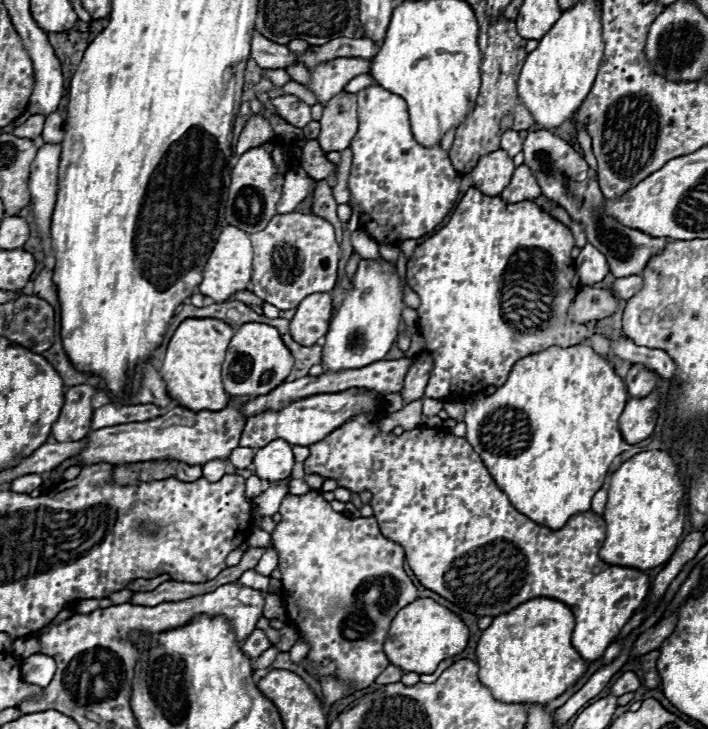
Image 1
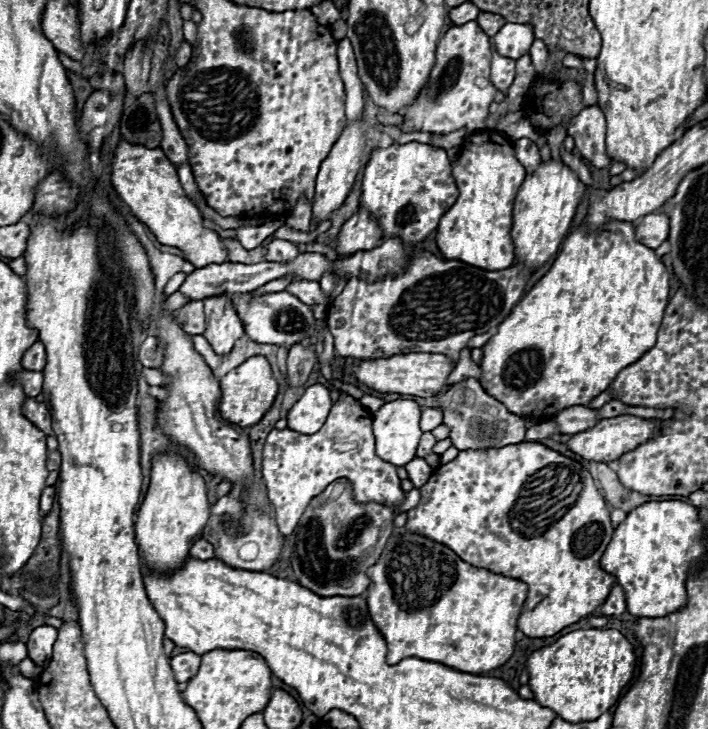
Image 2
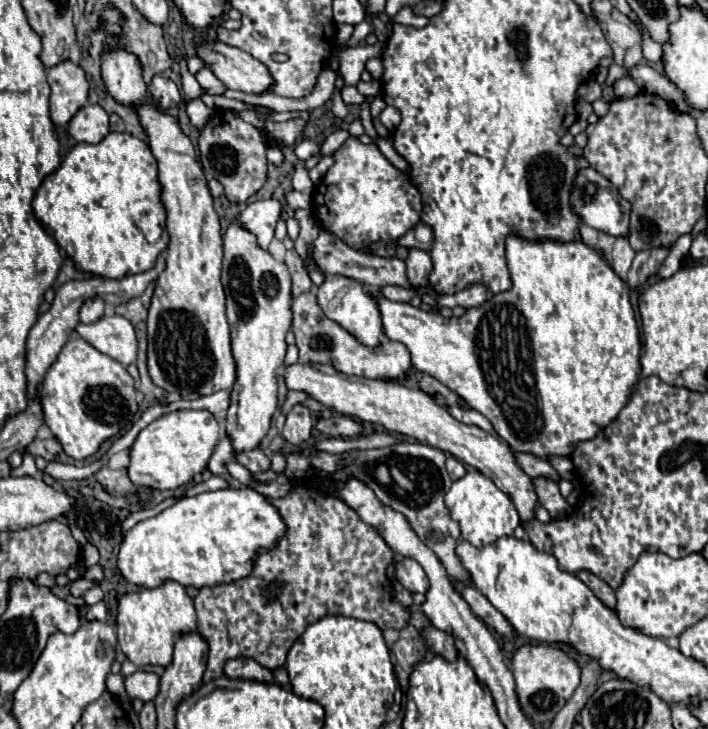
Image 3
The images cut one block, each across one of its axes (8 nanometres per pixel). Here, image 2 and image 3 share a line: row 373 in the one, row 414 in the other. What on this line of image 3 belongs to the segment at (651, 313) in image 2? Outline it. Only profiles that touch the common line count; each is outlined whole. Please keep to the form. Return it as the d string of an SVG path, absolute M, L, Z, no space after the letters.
M510 236L506 242L506 258L508 258L508 268L510 268L510 276L512 276L512 288L504 294L494 294L480 308L468 308L462 318L454 318L454 316L442 318L438 312L424 312L424 310L414 308L414 306L404 304L404 302L390 302L378 294L376 300L380 306L380 314L382 314L384 334L390 340L406 344L416 370L434 376L444 386L448 386L452 392L456 392L464 402L468 402L470 408L484 414L492 422L498 436L514 452L526 452L526 454L532 454L532 456L542 458L542 460L546 460L550 456L570 456L576 450L578 442L596 438L596 434L600 430L604 430L606 426L610 426L618 418L620 410L628 404L628 400L630 400L630 396L638 384L638 378L642 372L642 366L640 366L642 346L640 346L638 322L634 318L628 288L616 276L616 272L602 260L602 256L596 254L592 248L588 248L580 240L570 242L570 244L558 244L558 242L528 242L528 240Z

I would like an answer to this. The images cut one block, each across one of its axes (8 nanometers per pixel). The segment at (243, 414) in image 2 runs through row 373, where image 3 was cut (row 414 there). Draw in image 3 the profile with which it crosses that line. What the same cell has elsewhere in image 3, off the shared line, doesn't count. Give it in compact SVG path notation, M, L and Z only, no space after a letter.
M234 220L230 222L226 234L224 234L224 270L222 270L222 286L224 286L224 292L226 292L226 314L228 314L228 324L230 324L230 334L232 334L232 354L236 358L236 372L238 372L238 378L236 378L236 384L232 388L232 402L230 402L230 408L228 408L228 428L226 428L226 434L232 438L232 444L234 444L234 452L236 450L252 450L260 444L260 440L266 436L268 428L270 428L270 420L272 420L272 414L276 410L276 404L278 404L278 398L276 398L276 392L278 392L278 384L276 384L276 374L274 370L278 370L284 362L284 354L286 354L286 332L290 330L292 326L292 280L290 280L290 272L288 272L288 266L284 262L278 262L274 260L274 256L260 248L258 242L256 242L256 236L246 230L240 220Z

